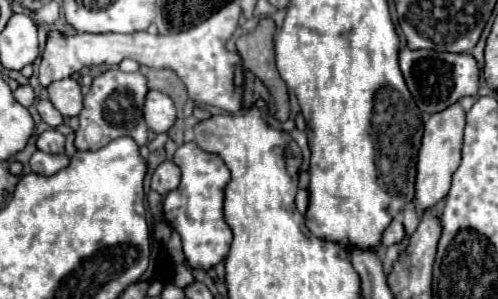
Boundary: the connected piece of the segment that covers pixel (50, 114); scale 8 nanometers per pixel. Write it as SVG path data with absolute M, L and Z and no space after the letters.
M37 101L37 111L39 111L39 115L41 115L41 119L47 123L47 125L51 125L51 127L59 127L61 123L63 123L63 115L53 107L53 103L51 101Z

